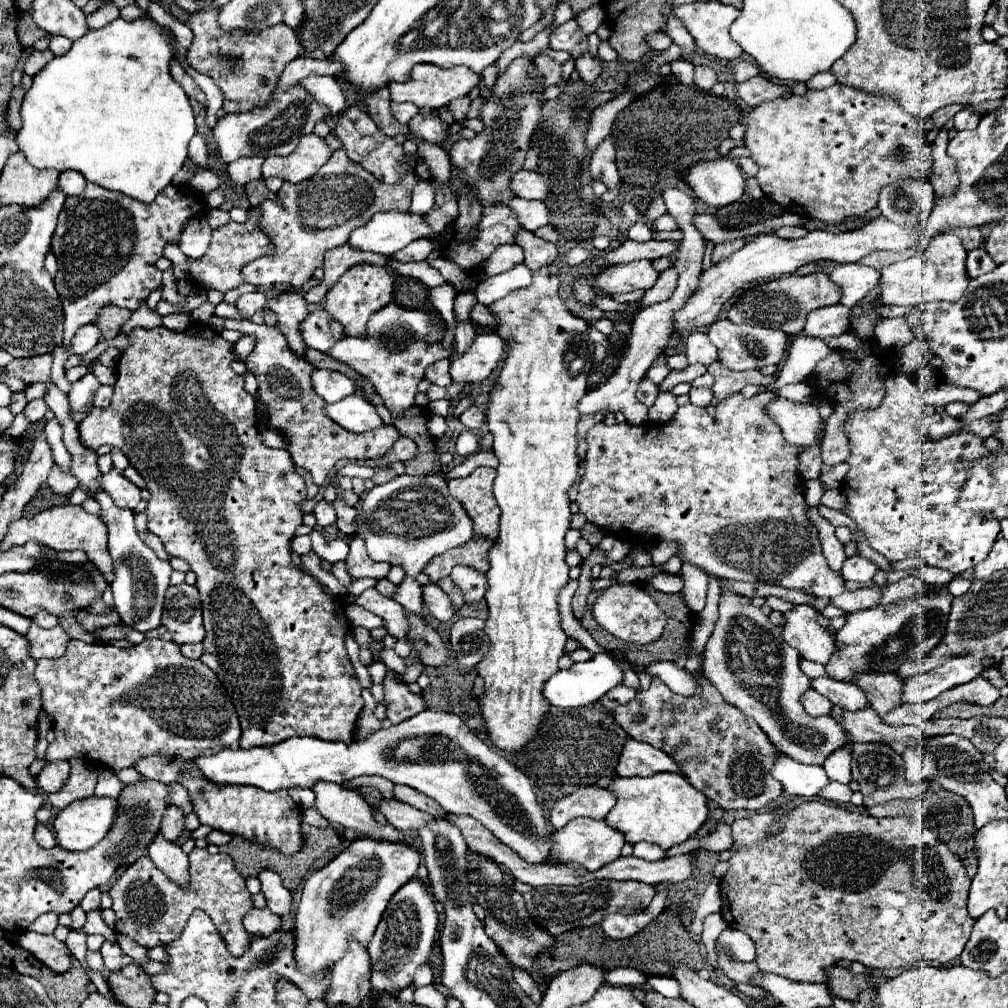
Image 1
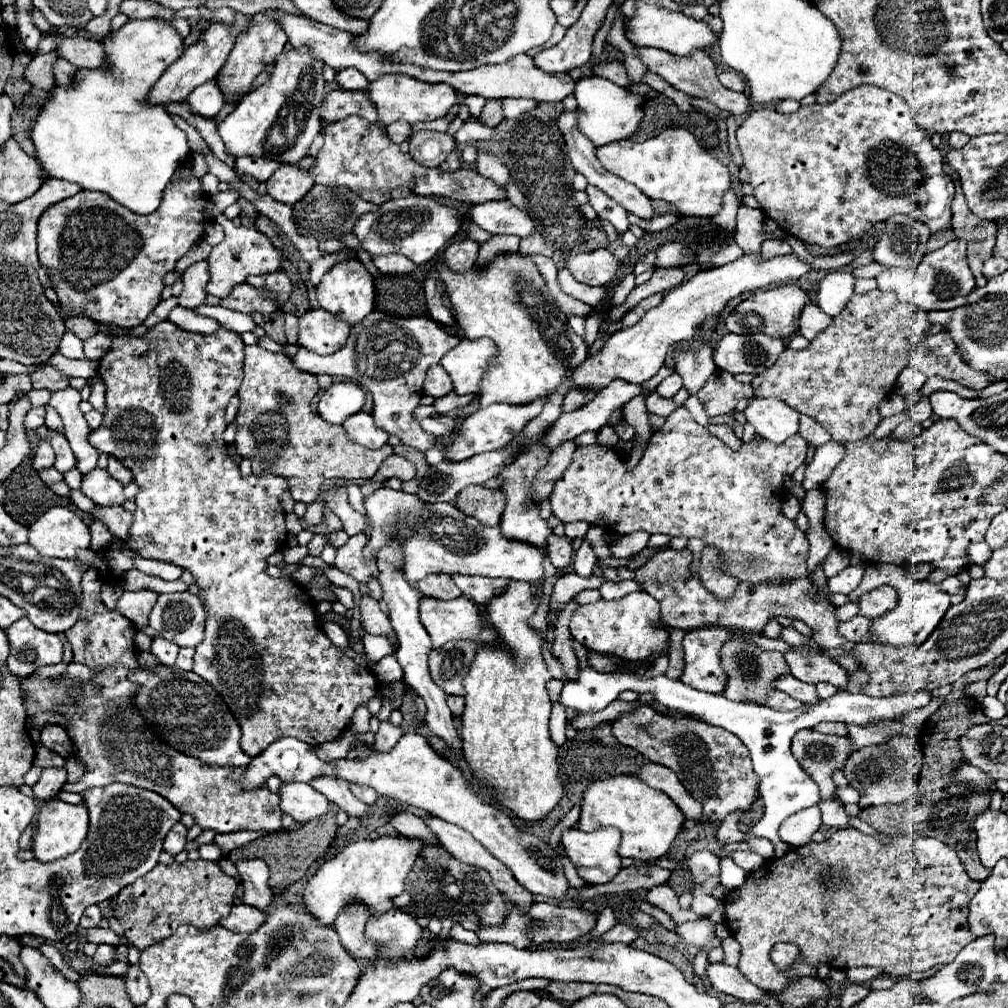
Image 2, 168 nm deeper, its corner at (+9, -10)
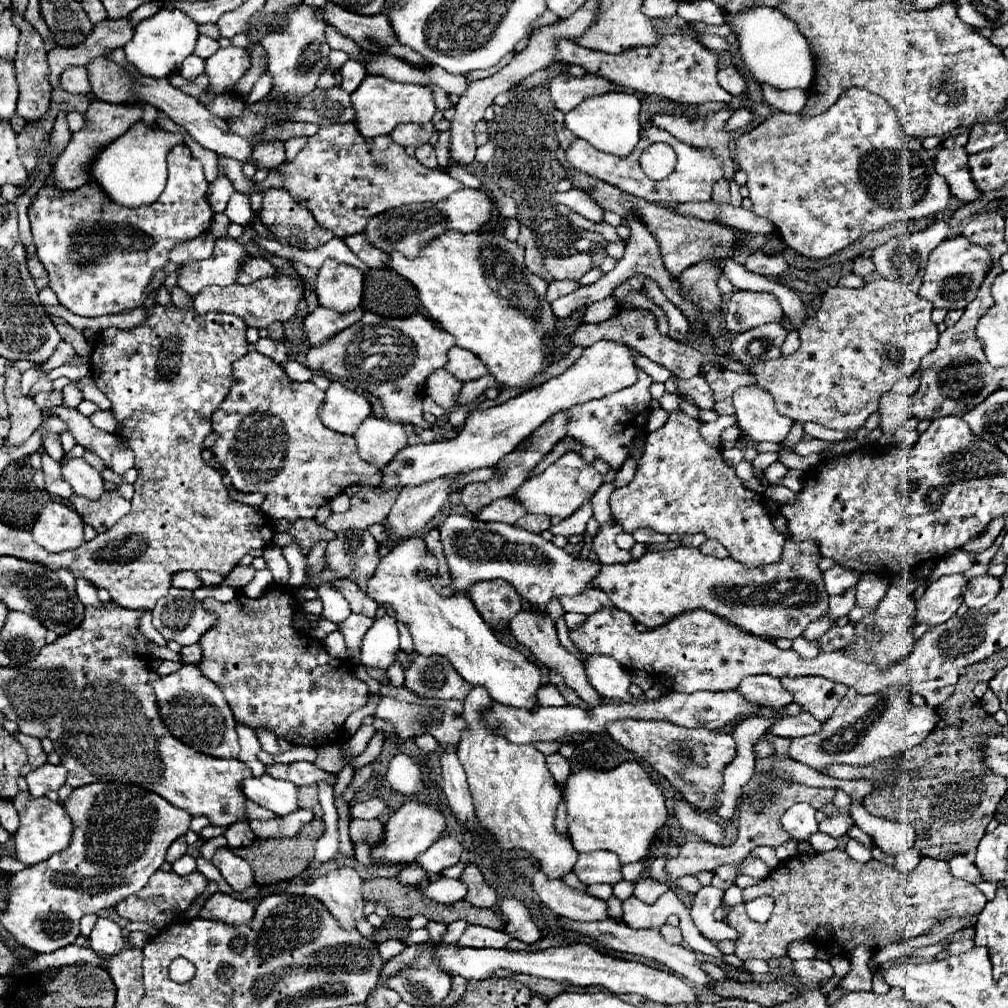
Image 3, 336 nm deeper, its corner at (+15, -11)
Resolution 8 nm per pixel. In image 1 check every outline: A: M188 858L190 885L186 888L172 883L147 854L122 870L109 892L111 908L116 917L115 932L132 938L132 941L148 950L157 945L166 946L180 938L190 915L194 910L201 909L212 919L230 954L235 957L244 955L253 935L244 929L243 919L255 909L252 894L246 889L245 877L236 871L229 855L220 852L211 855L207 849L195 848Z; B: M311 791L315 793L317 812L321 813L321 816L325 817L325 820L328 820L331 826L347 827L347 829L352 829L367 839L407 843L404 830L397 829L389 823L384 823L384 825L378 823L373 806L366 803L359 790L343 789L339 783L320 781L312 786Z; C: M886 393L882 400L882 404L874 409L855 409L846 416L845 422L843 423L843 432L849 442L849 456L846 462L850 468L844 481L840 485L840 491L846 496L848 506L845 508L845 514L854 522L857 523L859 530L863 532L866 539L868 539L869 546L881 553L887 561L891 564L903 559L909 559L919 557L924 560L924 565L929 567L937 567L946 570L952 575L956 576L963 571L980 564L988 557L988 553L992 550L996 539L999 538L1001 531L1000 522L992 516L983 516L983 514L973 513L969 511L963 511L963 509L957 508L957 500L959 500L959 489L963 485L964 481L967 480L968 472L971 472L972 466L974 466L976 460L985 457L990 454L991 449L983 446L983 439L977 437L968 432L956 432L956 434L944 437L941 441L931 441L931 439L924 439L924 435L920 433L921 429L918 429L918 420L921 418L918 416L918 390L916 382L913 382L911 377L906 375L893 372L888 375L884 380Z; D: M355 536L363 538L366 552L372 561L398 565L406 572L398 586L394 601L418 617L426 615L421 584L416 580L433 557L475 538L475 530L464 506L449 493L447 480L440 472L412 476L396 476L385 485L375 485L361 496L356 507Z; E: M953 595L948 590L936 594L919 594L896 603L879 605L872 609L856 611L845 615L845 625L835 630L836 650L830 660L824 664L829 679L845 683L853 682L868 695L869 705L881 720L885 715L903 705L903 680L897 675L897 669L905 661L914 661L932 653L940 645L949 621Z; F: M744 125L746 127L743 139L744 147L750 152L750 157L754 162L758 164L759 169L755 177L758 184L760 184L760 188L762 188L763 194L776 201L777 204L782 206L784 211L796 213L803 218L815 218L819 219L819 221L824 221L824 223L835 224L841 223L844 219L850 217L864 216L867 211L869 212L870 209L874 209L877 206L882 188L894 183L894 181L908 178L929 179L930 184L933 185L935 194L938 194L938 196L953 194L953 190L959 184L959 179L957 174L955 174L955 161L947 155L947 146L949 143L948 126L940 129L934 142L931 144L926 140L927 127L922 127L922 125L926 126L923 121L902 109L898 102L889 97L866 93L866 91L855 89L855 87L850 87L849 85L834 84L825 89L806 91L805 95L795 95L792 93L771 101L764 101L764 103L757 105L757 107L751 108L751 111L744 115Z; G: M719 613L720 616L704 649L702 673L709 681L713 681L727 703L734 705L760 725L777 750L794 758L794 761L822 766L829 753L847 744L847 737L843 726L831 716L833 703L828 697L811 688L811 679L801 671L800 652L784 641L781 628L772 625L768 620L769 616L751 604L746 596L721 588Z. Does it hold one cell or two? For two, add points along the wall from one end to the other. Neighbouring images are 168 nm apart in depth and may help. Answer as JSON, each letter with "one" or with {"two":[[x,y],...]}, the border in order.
{"A":"one","B":"one","C":"one","D":"one","E":{"two":[[896,673],[867,672],[856,676],[853,682]]},"F":{"two":[[931,144],[931,161],[929,178]]},"G":{"two":[[810,688],[800,698],[804,710],[809,715],[815,717],[830,716]]}}

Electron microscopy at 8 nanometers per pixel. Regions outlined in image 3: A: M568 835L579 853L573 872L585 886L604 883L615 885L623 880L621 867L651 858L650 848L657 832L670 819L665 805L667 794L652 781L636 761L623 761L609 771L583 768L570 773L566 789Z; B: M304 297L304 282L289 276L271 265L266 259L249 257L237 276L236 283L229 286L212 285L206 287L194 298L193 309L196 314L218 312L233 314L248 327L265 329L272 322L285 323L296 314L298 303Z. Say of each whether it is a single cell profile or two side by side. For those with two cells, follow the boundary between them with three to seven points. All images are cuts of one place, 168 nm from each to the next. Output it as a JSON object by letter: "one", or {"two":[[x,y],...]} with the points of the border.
{"A":{"two":[[579,853],[595,849],[609,849],[622,864]]},"B":{"two":[[279,270],[271,276],[260,277],[251,283],[236,283]]}}

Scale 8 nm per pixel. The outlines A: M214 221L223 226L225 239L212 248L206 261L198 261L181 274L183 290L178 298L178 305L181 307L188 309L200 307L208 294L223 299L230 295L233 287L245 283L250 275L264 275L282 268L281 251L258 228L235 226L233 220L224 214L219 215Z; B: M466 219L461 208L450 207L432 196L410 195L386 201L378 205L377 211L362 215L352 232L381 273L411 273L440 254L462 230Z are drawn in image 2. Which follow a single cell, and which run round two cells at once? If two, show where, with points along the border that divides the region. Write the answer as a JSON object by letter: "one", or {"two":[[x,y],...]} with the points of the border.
{"A":{"two":[[206,261],[209,275],[204,290],[207,294]]},"B":{"two":[[371,256],[373,254],[384,255],[387,253],[404,254],[417,266]]}}

